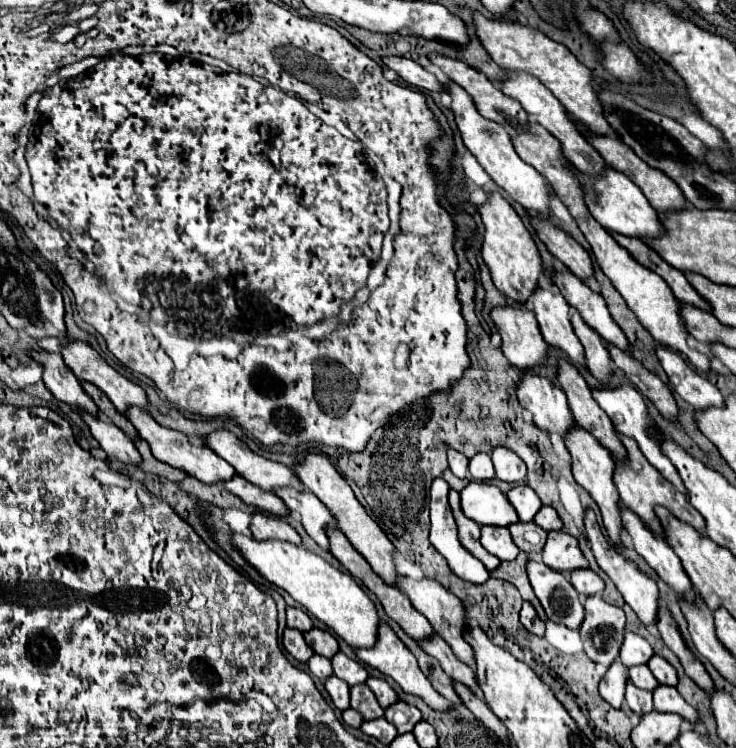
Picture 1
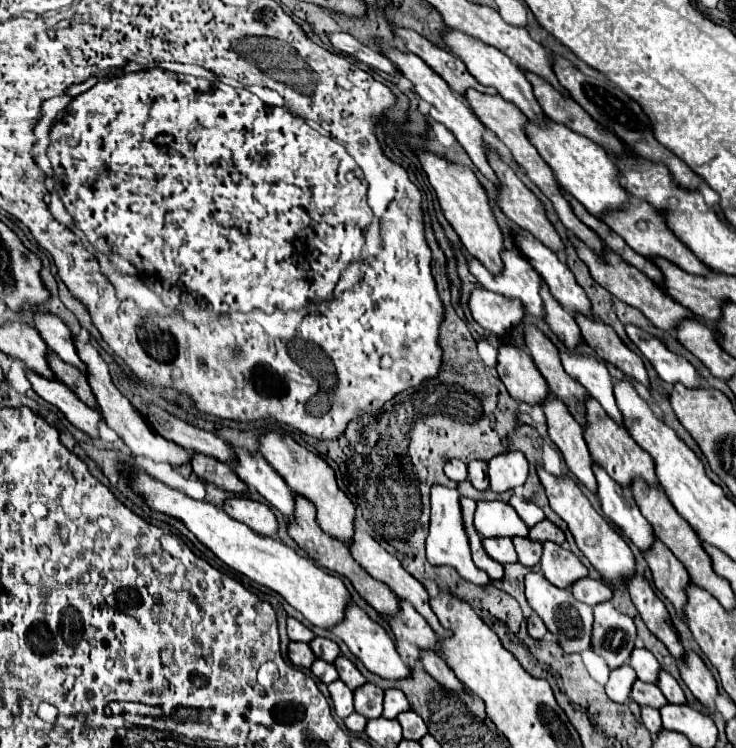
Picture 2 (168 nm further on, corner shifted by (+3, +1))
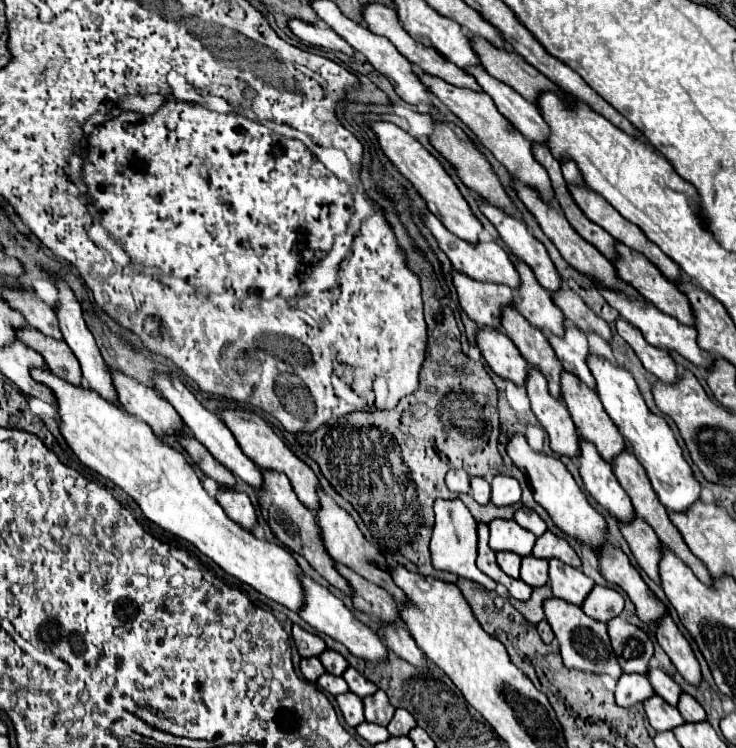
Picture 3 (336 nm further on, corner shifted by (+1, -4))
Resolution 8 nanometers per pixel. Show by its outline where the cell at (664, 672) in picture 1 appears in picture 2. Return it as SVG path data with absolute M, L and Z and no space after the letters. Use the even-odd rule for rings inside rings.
M666 671L660 673L658 687L660 687L660 691L666 695L666 699L668 699L670 703L674 703L674 705L684 705L684 703L686 703L684 691L680 689L680 685L676 683L676 679L674 679L670 673L666 673Z

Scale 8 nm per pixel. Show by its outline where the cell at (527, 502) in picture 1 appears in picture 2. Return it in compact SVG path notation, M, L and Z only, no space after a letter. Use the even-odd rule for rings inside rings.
M512 495L510 505L516 509L516 513L520 515L520 519L522 519L528 527L532 527L532 525L536 525L536 523L540 523L540 521L544 519L544 511L542 511L538 505L534 505L532 501L526 501L524 497Z

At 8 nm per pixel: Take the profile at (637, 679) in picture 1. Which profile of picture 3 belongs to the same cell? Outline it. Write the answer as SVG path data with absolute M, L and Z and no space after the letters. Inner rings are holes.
M660 696L646 698L642 704L644 704L646 716L650 720L650 726L654 730L658 730L658 732L660 730L672 730L672 726L678 726L680 722L684 722L684 718L680 716L678 708L676 706L670 706Z

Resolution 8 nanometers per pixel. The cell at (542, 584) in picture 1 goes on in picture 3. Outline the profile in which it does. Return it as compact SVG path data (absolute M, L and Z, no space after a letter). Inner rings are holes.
M554 596L544 600L544 616L556 634L562 660L568 668L594 672L594 674L610 674L614 680L618 680L622 676L622 670L616 662L616 654L612 654L612 648L608 646L608 632L606 632L604 622L598 622L598 620L590 618L588 614L584 614L584 610L580 606L564 602Z

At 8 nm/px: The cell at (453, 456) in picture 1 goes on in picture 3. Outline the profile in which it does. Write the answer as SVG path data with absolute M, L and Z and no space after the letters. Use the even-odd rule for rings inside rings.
M450 470L446 474L446 486L456 494L470 492L470 476L464 470Z

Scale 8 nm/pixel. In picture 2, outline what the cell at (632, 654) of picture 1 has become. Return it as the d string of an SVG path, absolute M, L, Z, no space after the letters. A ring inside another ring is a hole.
M636 647L636 649L632 651L630 665L632 665L632 669L638 673L638 679L642 679L644 683L658 683L660 663L656 661L656 657L654 657L648 649Z

